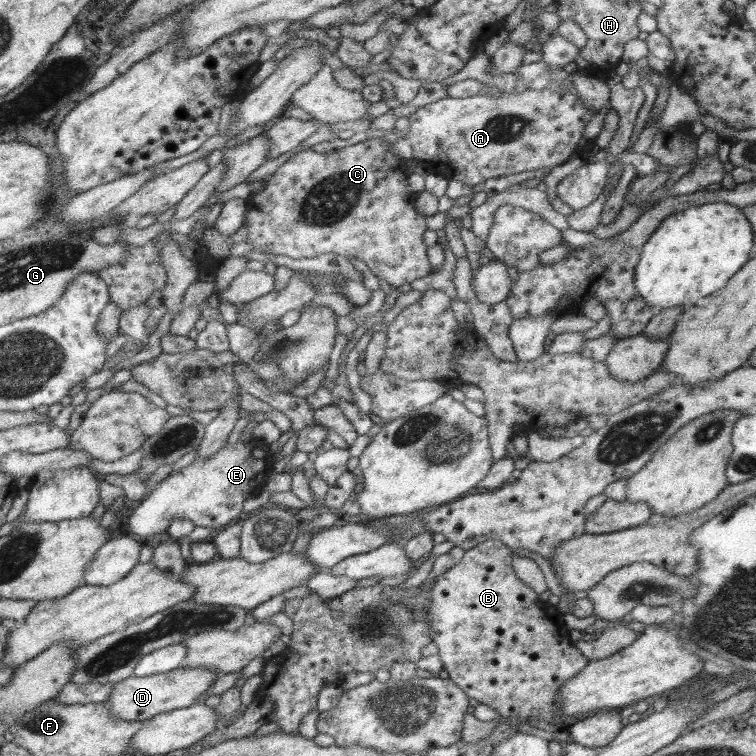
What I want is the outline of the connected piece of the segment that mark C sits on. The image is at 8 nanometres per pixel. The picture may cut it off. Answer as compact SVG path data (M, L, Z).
M370 138L365 142L352 141L352 144L349 143L346 147L335 148L326 152L326 154L319 154L314 150L307 149L298 152L296 155L290 155L287 162L284 162L262 185L263 189L247 199L247 211L242 222L242 228L246 228L246 241L244 243L253 246L252 252L282 254L282 256L290 256L294 260L314 258L314 256L328 254L328 252L334 252L334 254L344 256L348 260L349 258L356 258L356 260L362 260L364 264L367 264L375 276L383 278L388 284L396 288L403 284L410 284L416 278L428 276L432 273L433 268L427 257L427 248L424 245L423 237L426 230L430 228L430 222L425 215L420 214L414 208L413 204L418 192L412 192L409 189L407 181L410 174L406 171L406 166L404 166L401 158L392 154L392 149L391 144L381 140L381 138Z

